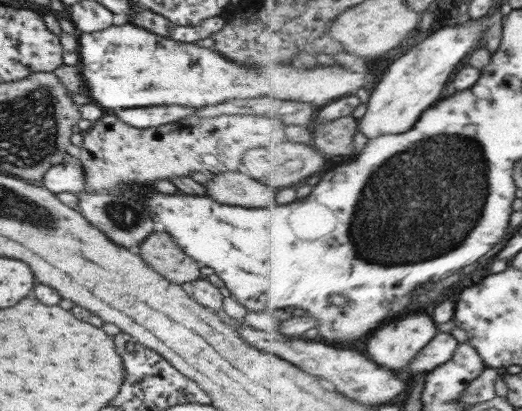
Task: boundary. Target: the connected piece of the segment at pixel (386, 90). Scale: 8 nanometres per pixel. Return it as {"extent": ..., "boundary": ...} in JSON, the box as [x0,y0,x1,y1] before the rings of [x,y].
{"extent":[360,17,489,140],"boundary":[[[489,17],[471,19],[463,25],[456,24],[433,31],[432,35],[389,66],[385,78],[371,91],[368,110],[360,121],[360,128],[369,140],[413,130],[425,112],[443,100],[443,92],[449,80],[454,78],[461,66],[467,65],[467,60],[475,50],[485,46]]]}

